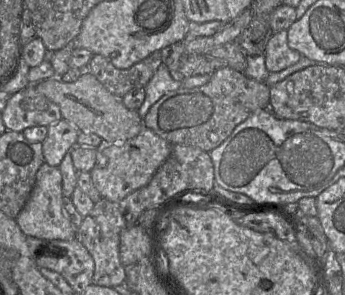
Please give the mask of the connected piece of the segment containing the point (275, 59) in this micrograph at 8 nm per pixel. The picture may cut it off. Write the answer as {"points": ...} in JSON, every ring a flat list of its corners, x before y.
{"points":[[287,30,273,33,263,55,270,73,282,71,296,64,302,57,298,51,289,47]]}

